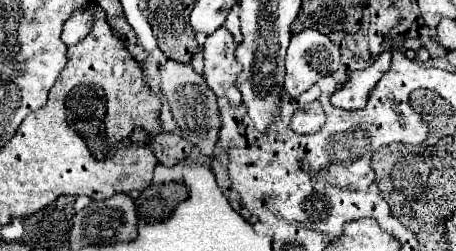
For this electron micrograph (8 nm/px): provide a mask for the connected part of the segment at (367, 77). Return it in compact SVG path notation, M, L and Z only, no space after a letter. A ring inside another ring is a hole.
M391 50L383 52L369 68L357 70L349 76L349 82L331 96L331 102L343 110L359 110L365 106L371 88L391 66Z

